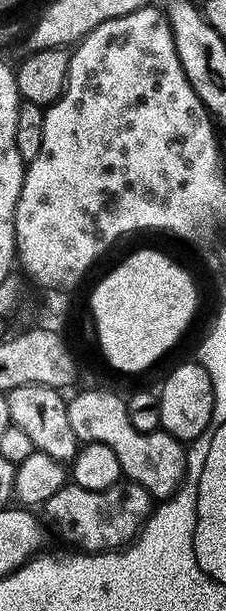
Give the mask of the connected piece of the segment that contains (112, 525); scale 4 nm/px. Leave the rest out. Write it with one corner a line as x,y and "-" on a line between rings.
120,481
109,489
94,491
93,489
81,489
75,483
68,482
67,486
53,493
49,501
44,503
41,511
46,522
55,526
55,531
63,539
72,543
72,548
83,553
94,553
96,551
118,551
127,546
138,536
143,529
143,524
150,517
153,510
153,497
141,485
130,481

